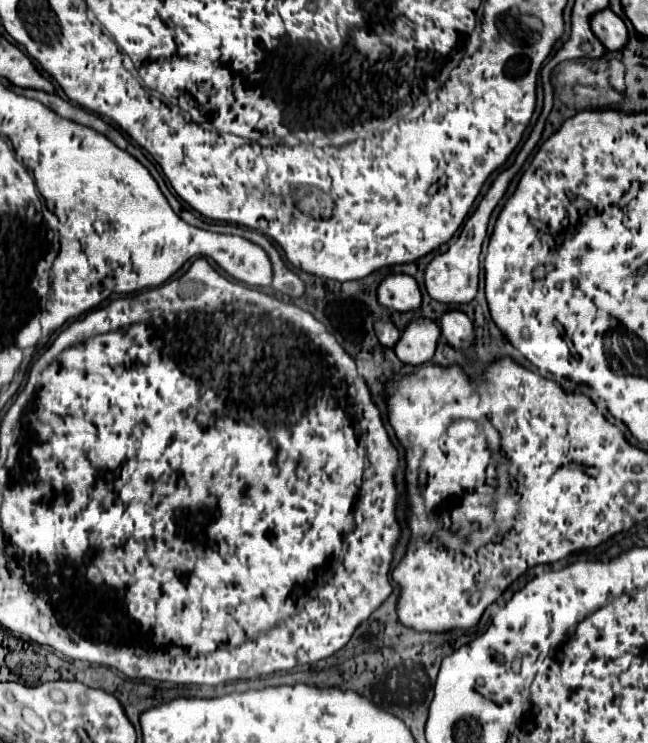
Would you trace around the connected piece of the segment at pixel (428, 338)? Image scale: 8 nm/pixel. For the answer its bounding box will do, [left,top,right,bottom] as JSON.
[394,320,440,366]

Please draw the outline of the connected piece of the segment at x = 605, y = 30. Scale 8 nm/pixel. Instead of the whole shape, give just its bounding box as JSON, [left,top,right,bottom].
[592,8,628,50]

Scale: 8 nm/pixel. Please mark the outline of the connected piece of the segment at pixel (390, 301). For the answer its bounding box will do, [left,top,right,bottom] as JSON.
[378,274,422,312]

